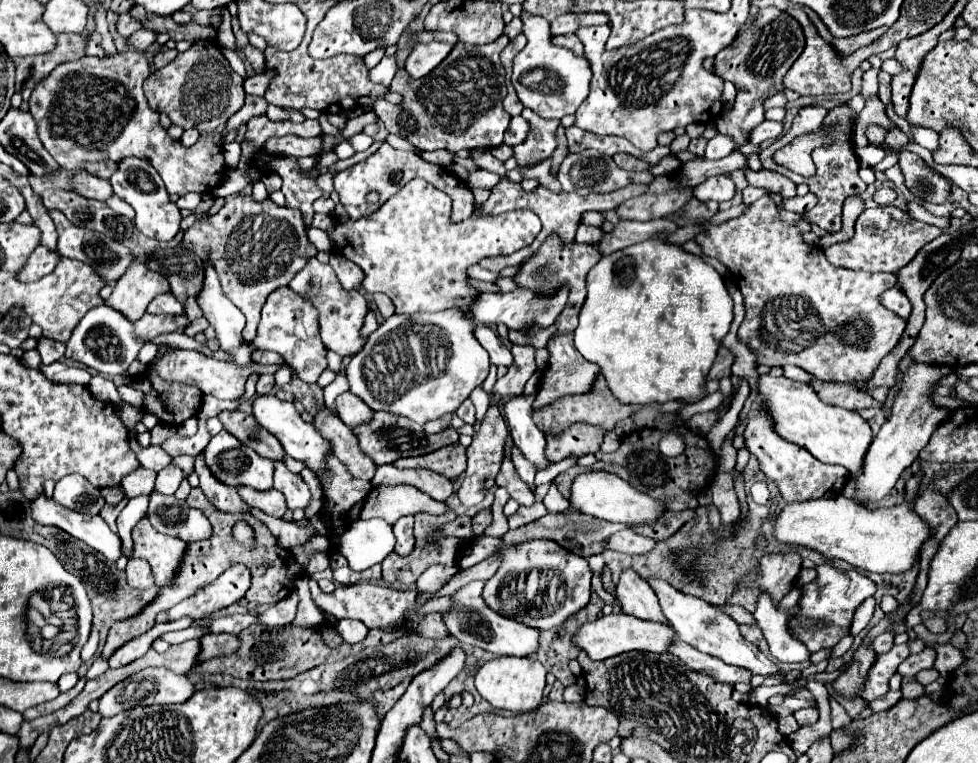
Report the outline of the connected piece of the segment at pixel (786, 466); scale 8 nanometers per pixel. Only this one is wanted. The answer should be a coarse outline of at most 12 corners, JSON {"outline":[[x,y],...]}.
{"outline":[[763,411],[745,445],[787,501],[829,499],[849,471],[779,439]]}

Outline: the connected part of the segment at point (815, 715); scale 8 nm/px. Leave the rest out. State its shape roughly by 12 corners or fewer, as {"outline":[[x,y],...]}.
{"outline":[[815,707],[793,713],[799,725],[813,725],[819,719]]}

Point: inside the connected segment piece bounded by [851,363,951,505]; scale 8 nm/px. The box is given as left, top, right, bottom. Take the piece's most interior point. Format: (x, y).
(913, 416)

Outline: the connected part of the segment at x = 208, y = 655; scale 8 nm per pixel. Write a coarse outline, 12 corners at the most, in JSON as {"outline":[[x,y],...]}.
{"outline":[[203,635],[199,663],[233,655],[237,635]]}

